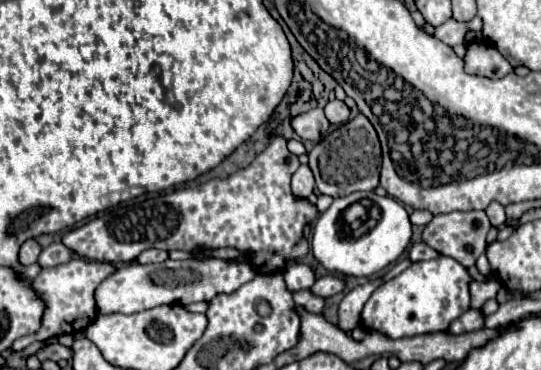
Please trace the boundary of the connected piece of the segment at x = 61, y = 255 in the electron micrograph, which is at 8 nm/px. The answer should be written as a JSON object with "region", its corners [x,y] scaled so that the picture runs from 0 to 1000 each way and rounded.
{"region":[[[96,657],[85,673],[78,673],[67,711],[74,722],[104,722],[104,716],[115,716],[126,705],[129,705],[129,673],[118,657]]]}

